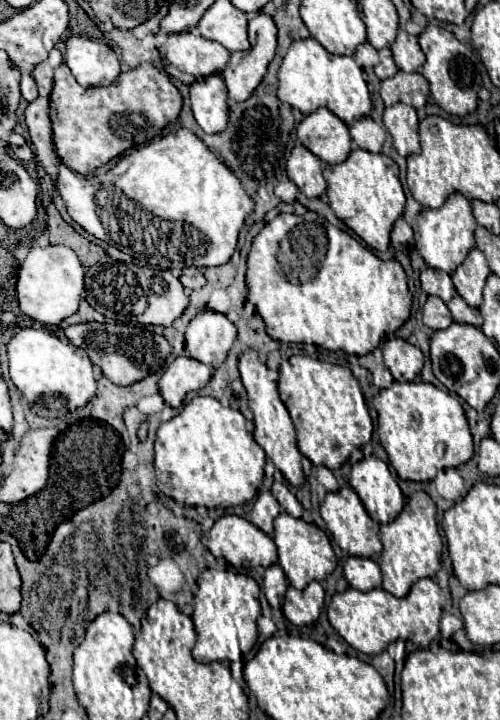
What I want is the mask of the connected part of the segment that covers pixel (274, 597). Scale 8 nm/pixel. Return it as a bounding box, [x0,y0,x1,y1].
[262,565,288,609]

